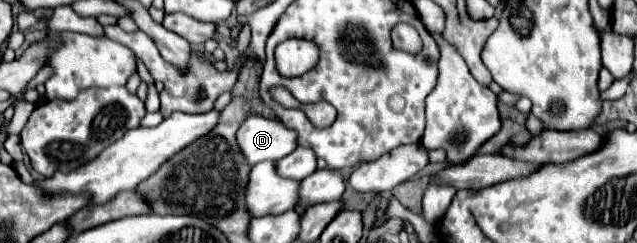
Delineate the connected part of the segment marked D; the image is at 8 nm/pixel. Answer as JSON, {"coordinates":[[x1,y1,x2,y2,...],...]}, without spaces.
{"coordinates":[[251,115,237,131,237,143,249,165,279,161,297,149,297,131,285,127,279,119]]}

